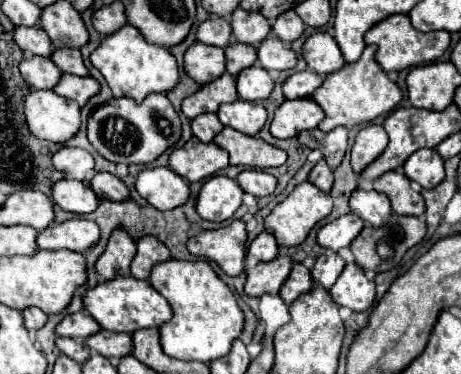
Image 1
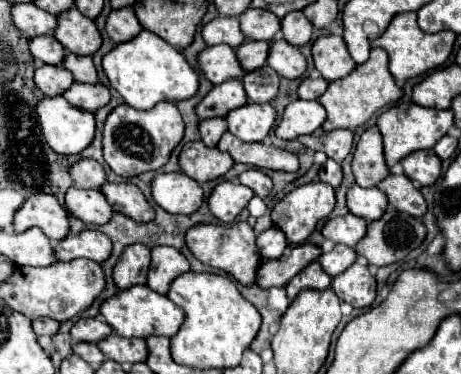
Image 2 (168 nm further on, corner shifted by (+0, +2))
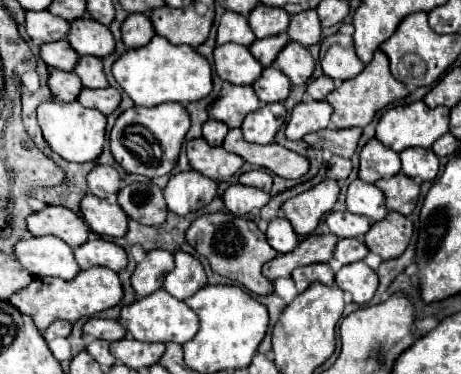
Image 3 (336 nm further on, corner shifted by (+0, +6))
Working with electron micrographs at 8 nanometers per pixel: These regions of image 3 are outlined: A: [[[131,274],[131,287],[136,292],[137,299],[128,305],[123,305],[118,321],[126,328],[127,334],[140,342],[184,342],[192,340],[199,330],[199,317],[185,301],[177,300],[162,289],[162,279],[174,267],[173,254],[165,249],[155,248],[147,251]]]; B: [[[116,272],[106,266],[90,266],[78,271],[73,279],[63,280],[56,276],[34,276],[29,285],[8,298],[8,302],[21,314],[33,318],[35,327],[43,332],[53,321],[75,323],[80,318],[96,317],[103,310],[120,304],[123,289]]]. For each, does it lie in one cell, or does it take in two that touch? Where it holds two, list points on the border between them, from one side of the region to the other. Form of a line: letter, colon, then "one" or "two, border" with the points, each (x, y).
A: two, border (161, 289), (155, 289), (144, 296), (137, 297)
B: one

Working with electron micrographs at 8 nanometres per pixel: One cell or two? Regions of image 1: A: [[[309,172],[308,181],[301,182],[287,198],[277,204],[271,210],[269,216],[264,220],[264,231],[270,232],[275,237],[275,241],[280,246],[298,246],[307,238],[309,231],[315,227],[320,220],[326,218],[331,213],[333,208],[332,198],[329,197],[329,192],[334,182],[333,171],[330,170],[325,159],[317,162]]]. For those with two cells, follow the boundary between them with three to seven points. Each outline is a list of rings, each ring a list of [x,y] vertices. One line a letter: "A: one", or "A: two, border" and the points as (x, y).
A: two, border (307, 181), (318, 187), (328, 193)

